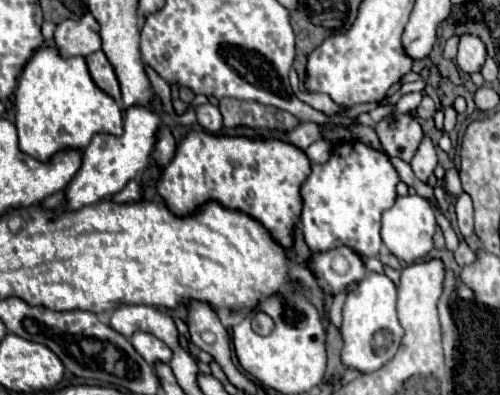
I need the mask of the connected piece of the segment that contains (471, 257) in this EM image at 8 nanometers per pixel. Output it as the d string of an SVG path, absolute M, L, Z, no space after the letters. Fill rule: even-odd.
M461 240L459 242L459 248L455 250L455 260L457 260L457 264L473 264L475 260L477 260L477 254L475 254L475 250L471 250L469 246L467 246L467 242L465 240Z

